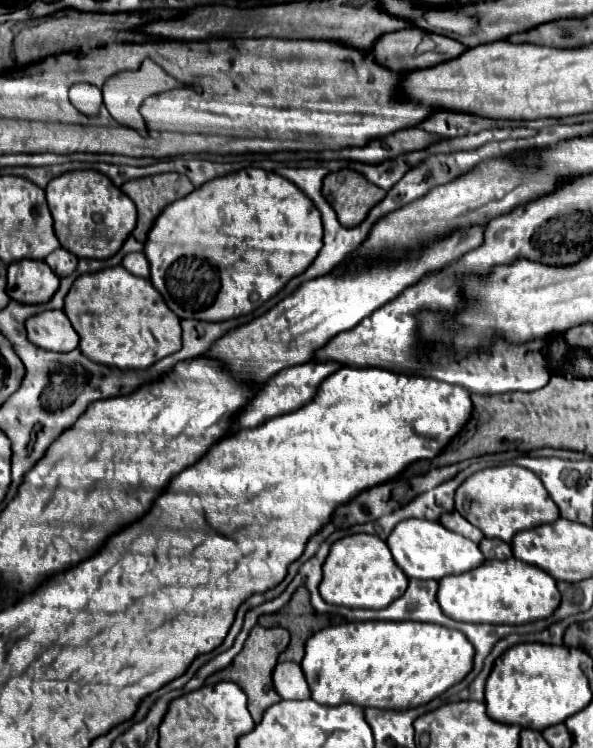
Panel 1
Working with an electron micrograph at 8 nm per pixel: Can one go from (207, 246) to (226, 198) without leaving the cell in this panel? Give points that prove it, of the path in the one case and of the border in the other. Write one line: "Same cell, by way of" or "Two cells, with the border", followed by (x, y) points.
Same cell, by way of (211, 211)

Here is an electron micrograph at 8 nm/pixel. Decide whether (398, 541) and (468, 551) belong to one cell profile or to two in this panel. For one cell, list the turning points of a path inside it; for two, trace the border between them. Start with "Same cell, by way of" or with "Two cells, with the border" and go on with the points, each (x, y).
Same cell, by way of (409, 548), (438, 551), (449, 553)

